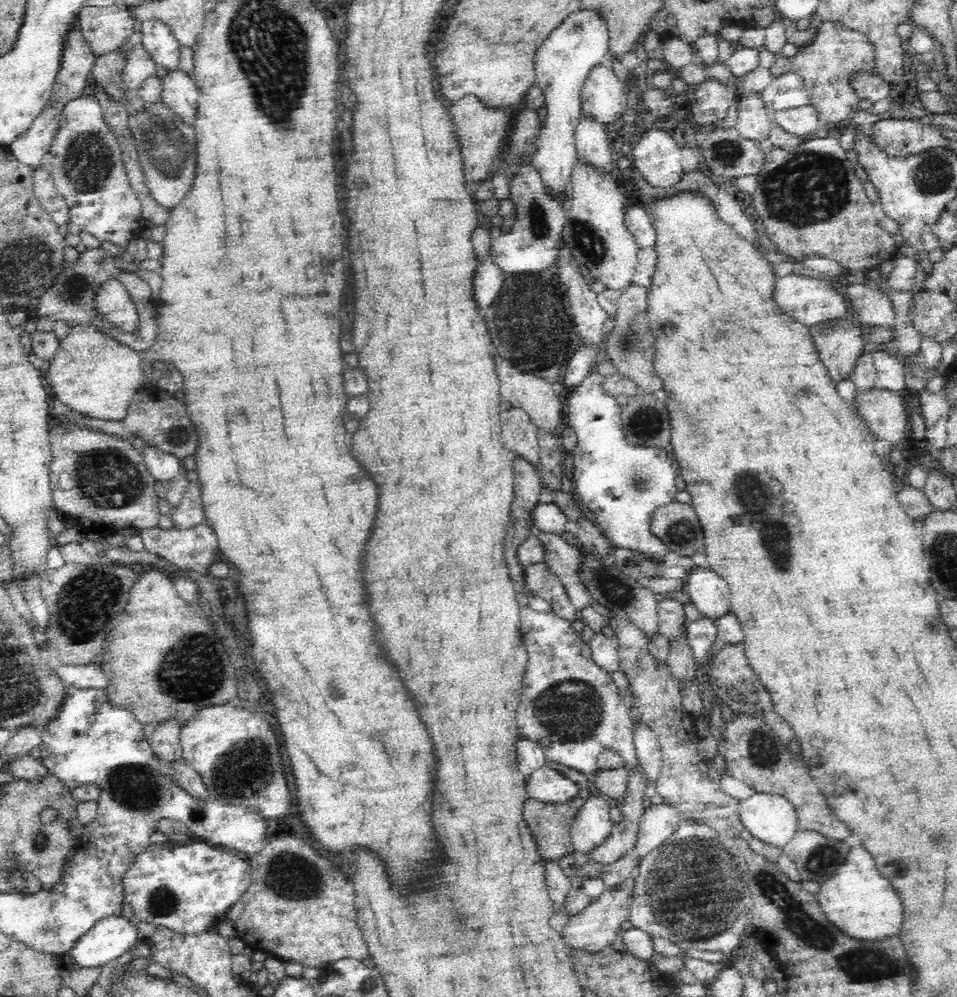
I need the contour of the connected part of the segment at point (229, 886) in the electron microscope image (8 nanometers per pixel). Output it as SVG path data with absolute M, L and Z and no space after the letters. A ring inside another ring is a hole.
M193 837L186 844L172 840L151 842L123 874L123 902L130 905L139 923L198 934L226 919L226 910L241 900L251 880L249 861L232 854L230 849Z

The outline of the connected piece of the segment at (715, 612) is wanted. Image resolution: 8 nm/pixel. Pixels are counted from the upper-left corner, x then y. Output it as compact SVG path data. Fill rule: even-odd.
M695 566L687 573L684 592L698 612L714 622L731 612L731 591L726 580L706 567Z

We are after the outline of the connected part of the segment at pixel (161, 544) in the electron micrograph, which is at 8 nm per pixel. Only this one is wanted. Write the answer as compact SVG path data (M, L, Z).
M207 519L200 524L184 528L172 527L165 529L160 526L141 528L141 537L148 552L172 562L173 566L178 566L183 570L207 572L211 571L214 563L219 561L218 537L214 533L214 523L210 523Z

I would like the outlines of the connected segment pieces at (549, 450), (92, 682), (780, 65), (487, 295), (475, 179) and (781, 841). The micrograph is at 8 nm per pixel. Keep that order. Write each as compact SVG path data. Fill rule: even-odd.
M538 428L537 441L540 445L540 466L537 467L541 481L550 489L562 489L562 462L564 462L564 449L558 442L559 434Z
M58 664L58 676L66 684L67 689L79 690L106 689L107 678L102 669L94 665L62 665Z
M828 21L822 24L806 48L790 57L778 58L771 66L773 77L778 77L790 72L797 73L810 92L810 105L818 111L820 124L831 126L847 122L854 112L858 112L860 98L850 88L850 76L854 72L874 72L873 60L875 59L873 44L863 33L842 24L840 21Z
M486 257L486 262L476 266L474 280L472 280L472 294L478 308L488 308L492 300L498 296L504 282L505 274L494 264L491 257Z
M466 96L454 106L450 106L451 123L455 140L460 148L463 162L463 173L468 190L474 191L484 180L489 180L495 171L498 156L504 150L504 143L508 138L508 128L512 115L502 109L490 109L480 104L478 98Z
M751 792L738 806L740 821L763 842L785 847L798 832L798 813L785 796Z

